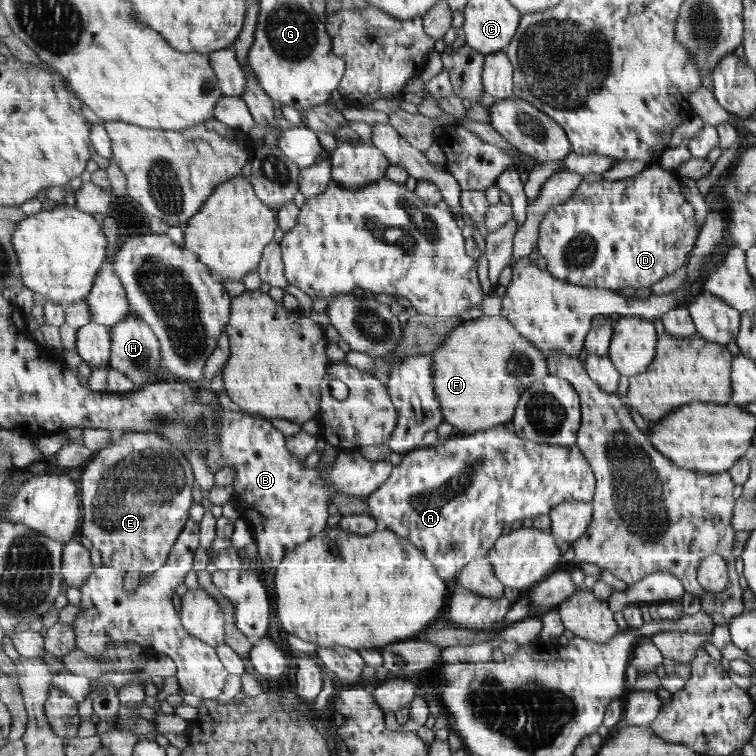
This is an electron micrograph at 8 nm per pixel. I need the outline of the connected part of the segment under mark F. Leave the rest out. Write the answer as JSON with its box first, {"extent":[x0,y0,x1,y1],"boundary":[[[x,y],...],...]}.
{"extent":[433,314,550,435],"boundary":[[[502,314],[497,316],[483,315],[481,317],[462,321],[454,330],[449,332],[449,338],[441,348],[433,353],[435,366],[435,398],[441,401],[441,409],[445,415],[445,422],[457,427],[459,435],[486,431],[497,425],[511,421],[519,406],[521,397],[535,381],[550,374],[548,359],[545,353],[523,337],[515,325]]]}

